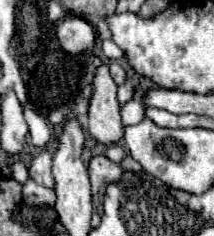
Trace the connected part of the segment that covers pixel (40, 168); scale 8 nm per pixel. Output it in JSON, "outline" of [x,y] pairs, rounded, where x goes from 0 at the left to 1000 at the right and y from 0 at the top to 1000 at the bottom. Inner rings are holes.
{"outline":[[[192,640],[136,699],[136,750],[210,792],[248,792],[248,742],[238,742],[238,648]]]}

